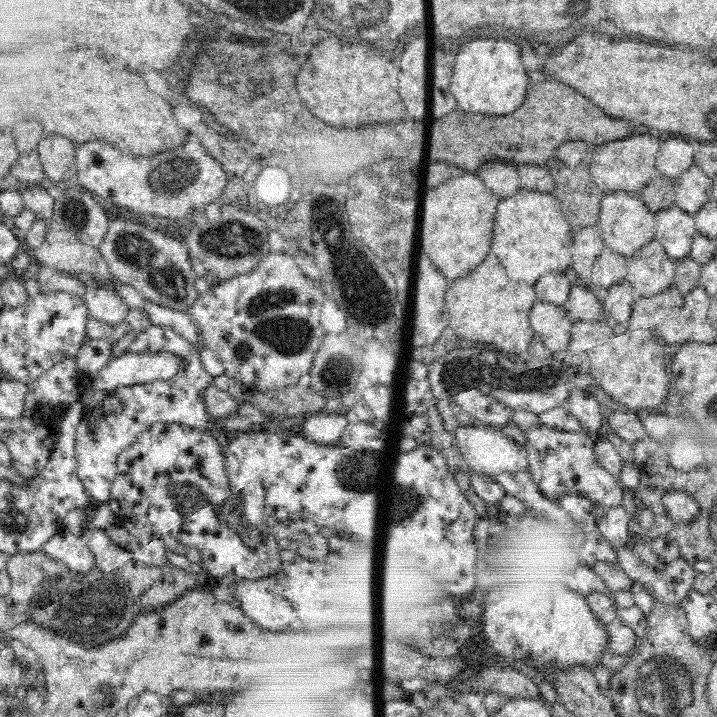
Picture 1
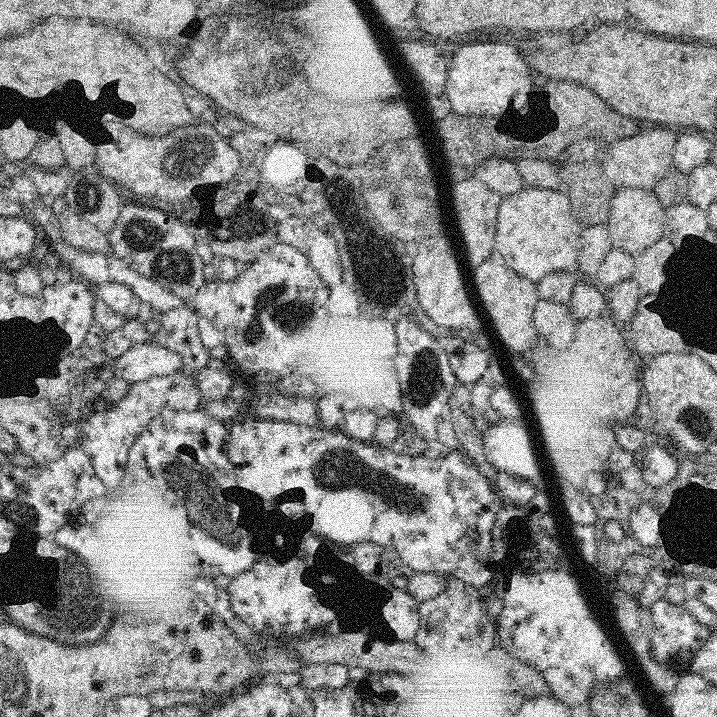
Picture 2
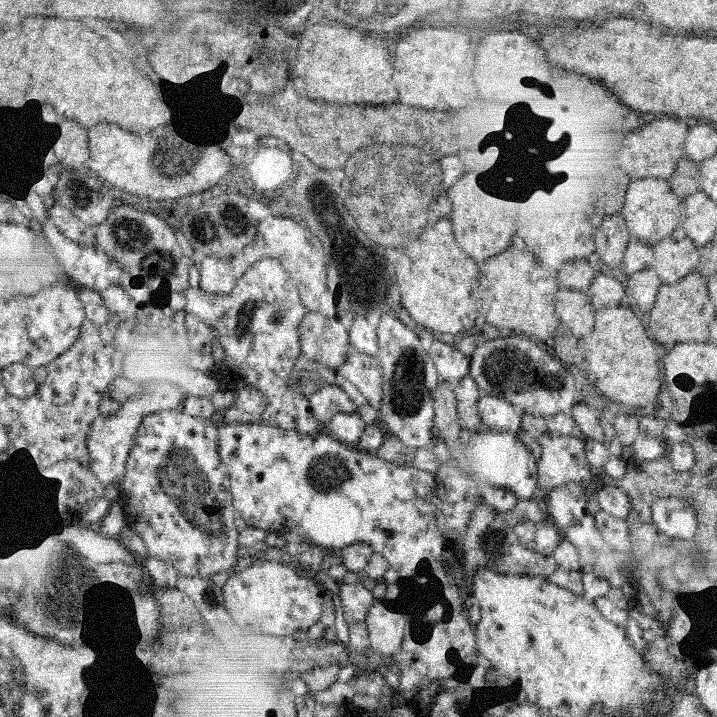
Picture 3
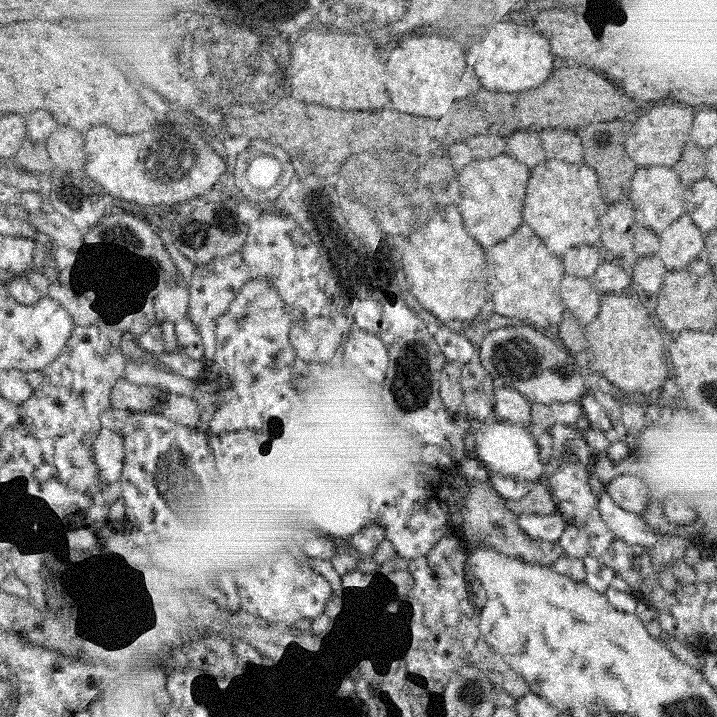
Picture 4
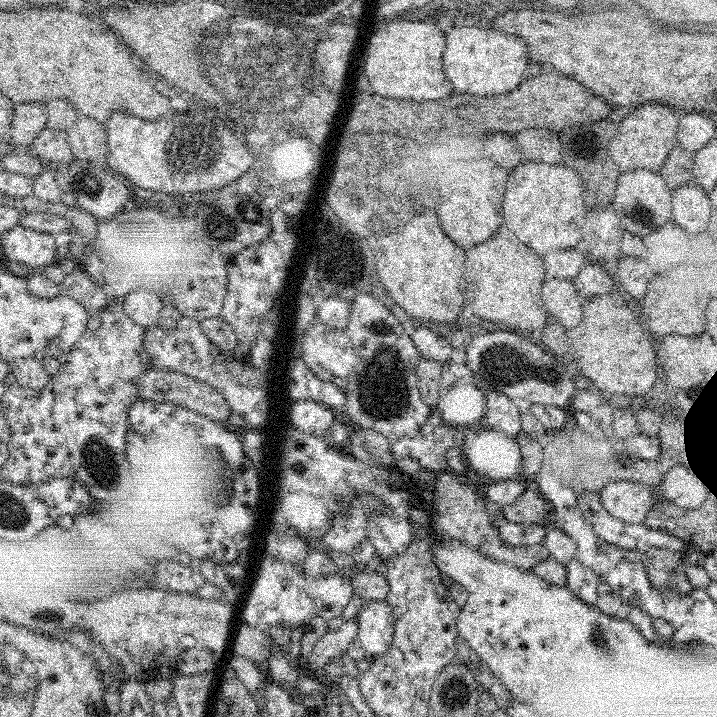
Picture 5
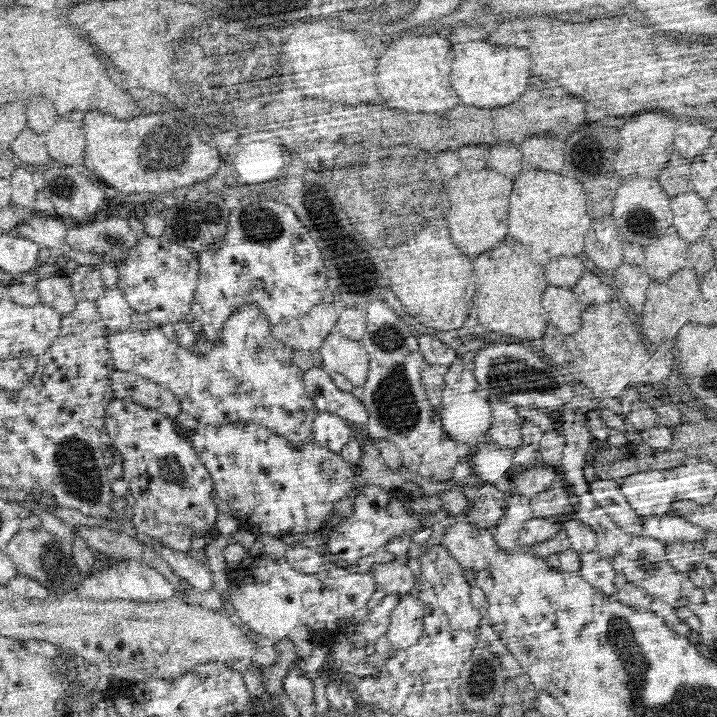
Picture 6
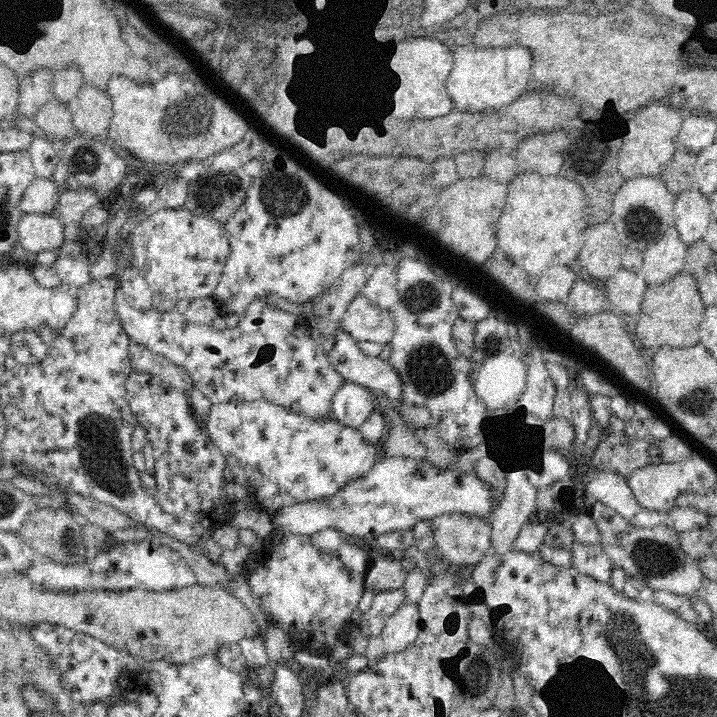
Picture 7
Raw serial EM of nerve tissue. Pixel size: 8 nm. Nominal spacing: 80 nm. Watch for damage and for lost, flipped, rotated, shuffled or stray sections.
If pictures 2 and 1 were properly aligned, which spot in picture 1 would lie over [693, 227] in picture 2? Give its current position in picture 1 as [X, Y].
[682, 228]

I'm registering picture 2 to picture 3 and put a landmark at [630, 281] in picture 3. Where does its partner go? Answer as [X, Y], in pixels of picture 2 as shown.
[611, 289]

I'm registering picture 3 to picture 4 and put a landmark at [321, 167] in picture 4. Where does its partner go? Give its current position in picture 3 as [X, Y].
[327, 158]

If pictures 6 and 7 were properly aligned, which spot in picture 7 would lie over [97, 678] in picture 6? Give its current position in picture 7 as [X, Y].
[111, 666]

